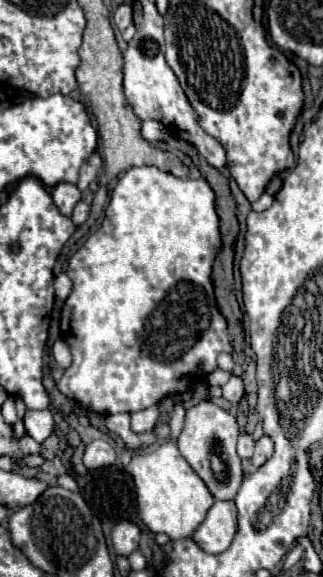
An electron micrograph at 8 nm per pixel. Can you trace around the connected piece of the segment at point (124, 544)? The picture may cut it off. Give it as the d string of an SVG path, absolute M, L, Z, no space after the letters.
M120 521L118 525L114 525L114 529L112 529L112 545L114 545L118 555L128 557L130 553L138 551L138 543L140 543L140 529L134 523Z

